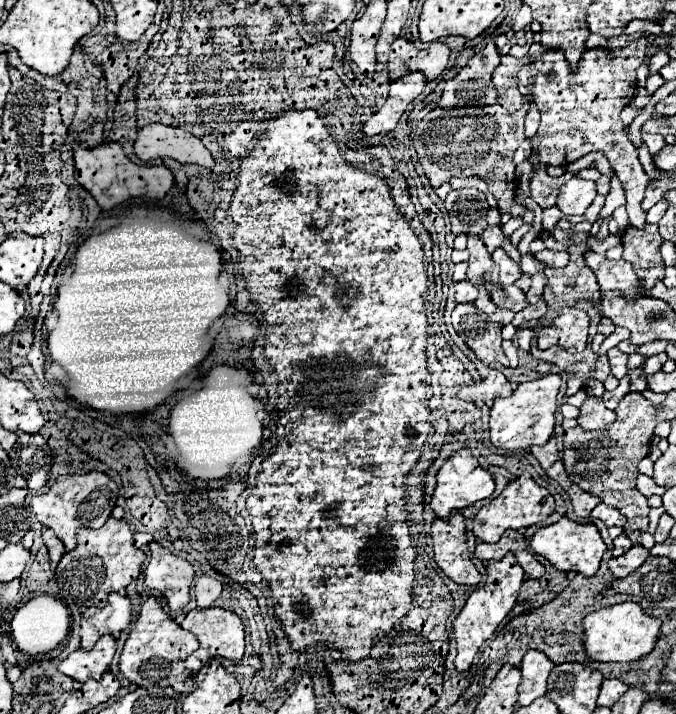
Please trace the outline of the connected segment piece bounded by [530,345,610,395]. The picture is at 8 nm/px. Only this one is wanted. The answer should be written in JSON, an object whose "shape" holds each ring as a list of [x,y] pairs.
{"shape":[[[532,345],[530,349],[532,357],[538,361],[546,361],[546,363],[554,363],[558,365],[566,375],[568,375],[568,389],[566,395],[574,395],[586,379],[594,377],[594,379],[606,379],[610,375],[610,365],[608,365],[608,357],[600,357],[596,355],[590,345],[580,353],[580,355],[570,355],[564,353],[564,349],[554,347],[554,349],[546,349],[540,351],[536,345]]]}

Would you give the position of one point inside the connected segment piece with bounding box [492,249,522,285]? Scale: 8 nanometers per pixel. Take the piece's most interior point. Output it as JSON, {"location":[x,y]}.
{"location":[509,270]}

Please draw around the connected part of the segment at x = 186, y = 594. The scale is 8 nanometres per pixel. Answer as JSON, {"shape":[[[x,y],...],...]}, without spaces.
{"shape":[[[154,541],[148,547],[150,561],[144,571],[146,585],[150,589],[158,589],[164,595],[168,609],[184,609],[190,601],[190,585],[194,579],[192,565],[178,555],[166,553],[164,547]]]}

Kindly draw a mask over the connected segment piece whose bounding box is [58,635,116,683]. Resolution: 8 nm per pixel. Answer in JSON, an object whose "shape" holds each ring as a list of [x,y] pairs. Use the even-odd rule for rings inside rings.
{"shape":[[[104,635],[98,639],[98,643],[92,651],[78,649],[78,651],[70,653],[58,665],[58,671],[80,683],[84,683],[88,679],[100,679],[108,671],[114,653],[116,653],[114,637]]]}

